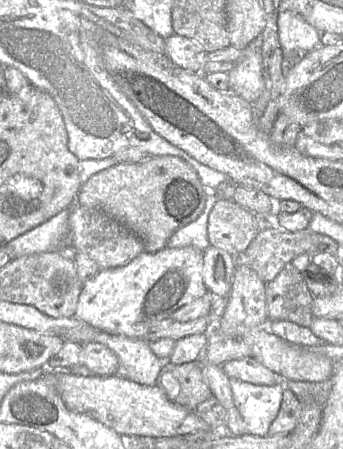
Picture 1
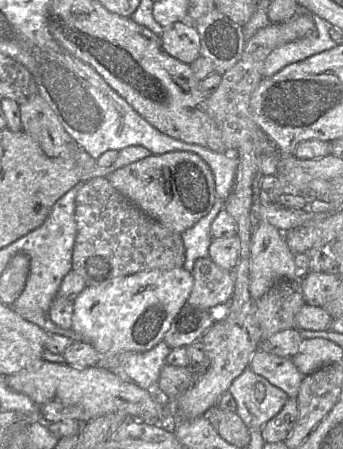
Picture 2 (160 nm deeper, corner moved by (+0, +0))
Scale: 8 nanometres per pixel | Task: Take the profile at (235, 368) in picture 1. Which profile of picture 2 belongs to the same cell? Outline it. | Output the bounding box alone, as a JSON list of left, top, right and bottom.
[249,349,304,398]

